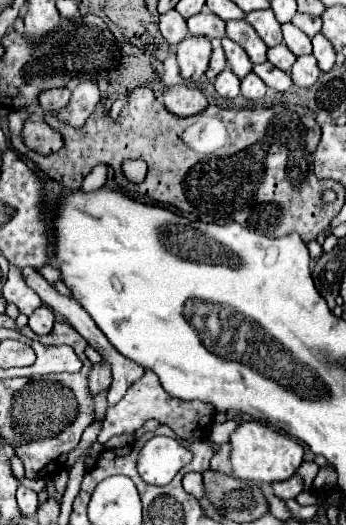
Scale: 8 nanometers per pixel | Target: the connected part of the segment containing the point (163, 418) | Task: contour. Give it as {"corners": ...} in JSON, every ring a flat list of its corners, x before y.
{"corners":[[145,370,145,374,127,390,127,394,123,396,123,400,117,402,115,406,107,408,107,416,105,416,105,422,103,422,103,428,99,432,97,442,99,444,105,444,111,436,123,434,123,432,133,434,135,430,143,428,143,424,147,420,159,420,161,424,171,426,171,430,179,438,193,440,195,442,195,438,205,438,209,434,209,428,213,424,213,416,215,416,215,408,211,404,203,404,199,400,185,402,185,400,179,400,179,398,169,396,163,390,163,386,159,384,159,378,151,370]]}

